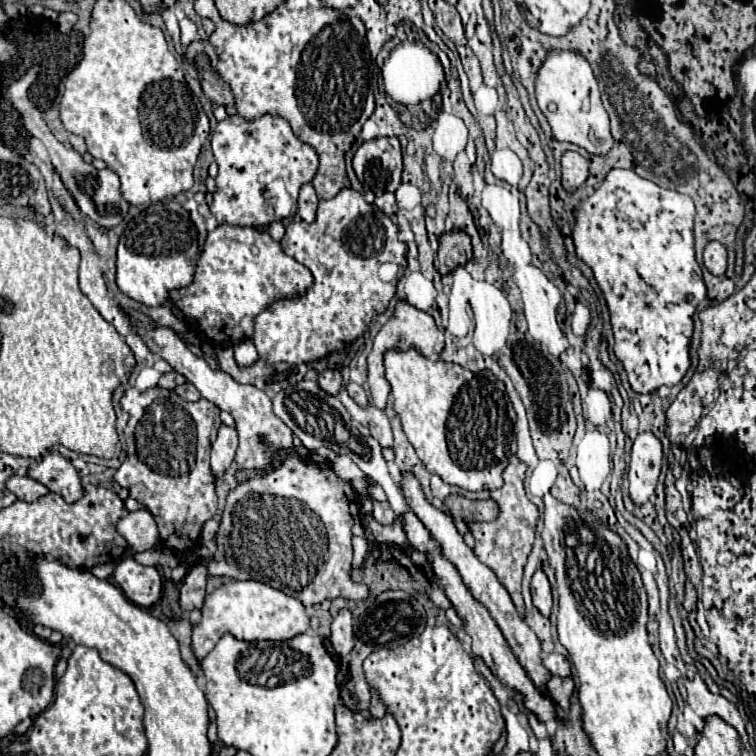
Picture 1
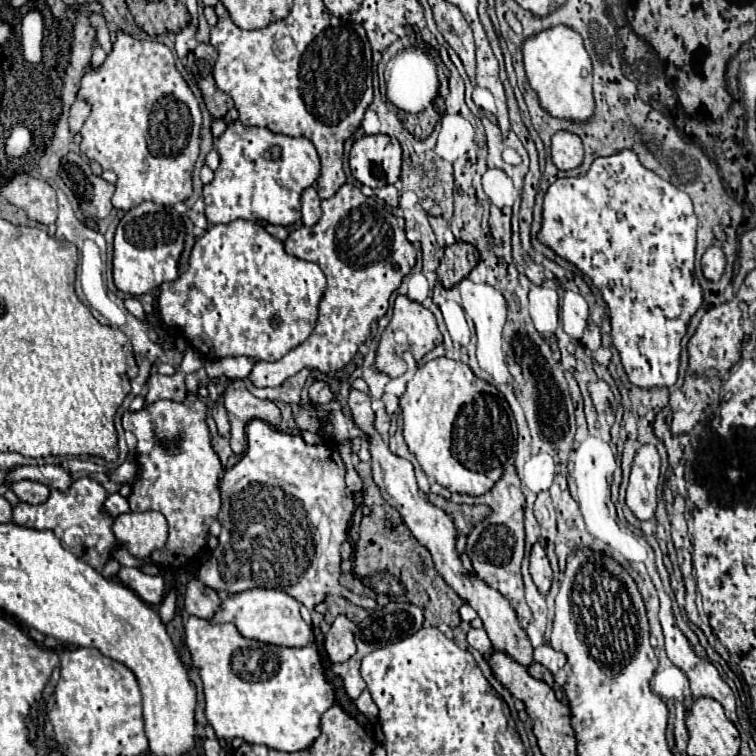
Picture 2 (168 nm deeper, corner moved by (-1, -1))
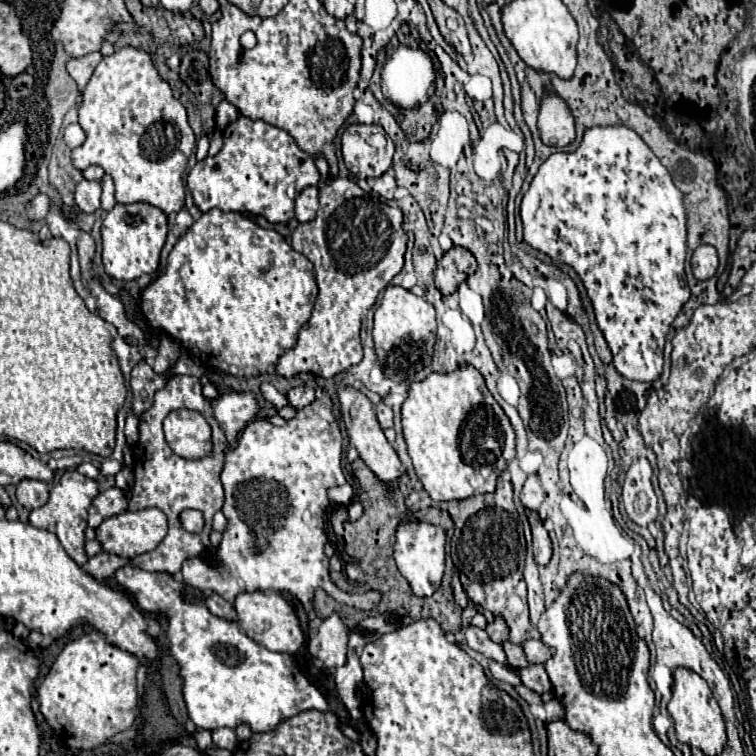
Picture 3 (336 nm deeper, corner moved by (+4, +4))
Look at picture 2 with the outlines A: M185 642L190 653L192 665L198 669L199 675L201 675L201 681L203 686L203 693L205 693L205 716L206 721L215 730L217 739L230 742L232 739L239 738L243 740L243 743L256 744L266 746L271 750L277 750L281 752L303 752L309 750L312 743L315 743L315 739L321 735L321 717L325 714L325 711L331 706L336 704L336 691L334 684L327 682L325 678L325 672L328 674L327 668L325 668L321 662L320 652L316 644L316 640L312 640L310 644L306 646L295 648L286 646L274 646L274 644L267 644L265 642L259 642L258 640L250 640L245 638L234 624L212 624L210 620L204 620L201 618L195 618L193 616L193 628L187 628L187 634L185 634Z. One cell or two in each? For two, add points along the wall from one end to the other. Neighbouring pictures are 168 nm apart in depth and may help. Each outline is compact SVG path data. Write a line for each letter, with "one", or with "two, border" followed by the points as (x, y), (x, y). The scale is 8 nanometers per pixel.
A: one

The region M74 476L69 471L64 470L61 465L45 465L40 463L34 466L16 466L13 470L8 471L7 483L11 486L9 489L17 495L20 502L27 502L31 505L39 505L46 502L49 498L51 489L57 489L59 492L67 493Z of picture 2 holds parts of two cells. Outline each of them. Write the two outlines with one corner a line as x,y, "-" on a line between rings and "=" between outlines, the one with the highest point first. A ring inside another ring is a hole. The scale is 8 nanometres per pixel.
40,463
34,466
16,466
8,471
7,483
18,482
18,480
33,480
42,482
49,489
57,489
59,492
67,493
74,481
74,476
64,470
61,465
45,465
=
18,480
18,482
10,483
12,492
17,495
20,502
27,502
31,505
39,505
46,502
49,498
49,487
42,482
33,480

